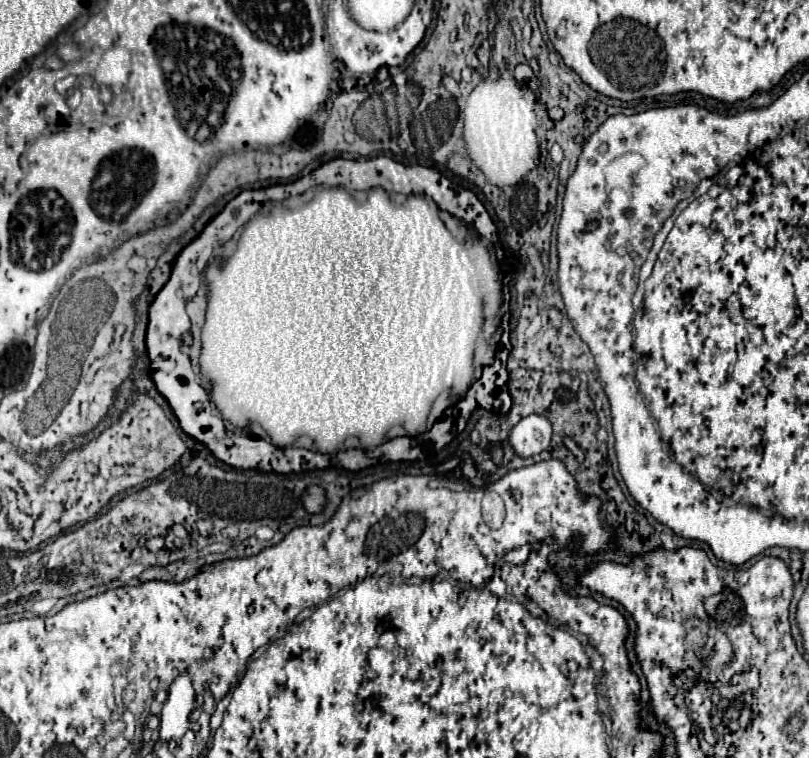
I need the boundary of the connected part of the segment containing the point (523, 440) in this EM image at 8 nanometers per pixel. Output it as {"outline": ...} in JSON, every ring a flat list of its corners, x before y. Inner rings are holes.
{"outline":[[542,415,524,417,510,433,508,443,514,447,516,455,532,457,548,449,552,439,552,423]]}

